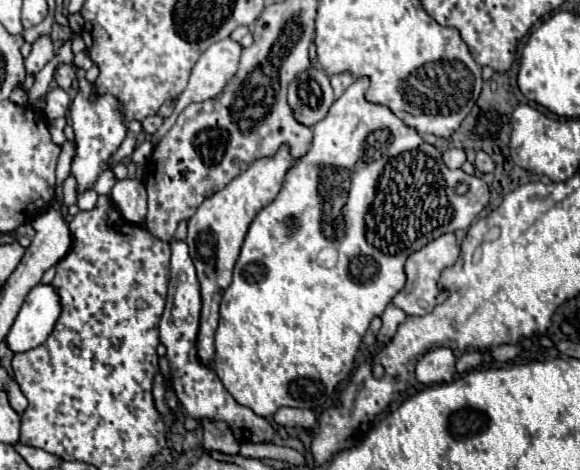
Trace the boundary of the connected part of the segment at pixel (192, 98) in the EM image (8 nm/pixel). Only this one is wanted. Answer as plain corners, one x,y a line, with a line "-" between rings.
222,39
222,41
214,43
214,45
210,45
210,49
206,49
206,51
200,55
200,59
196,61
196,65
194,65
194,69
192,69
192,73
190,73
190,79
188,79
186,89
184,89
182,95
176,99
173,114
166,118
161,127
153,134
152,143
154,145
168,133
186,105
198,103
198,101
206,101
206,99
212,99
212,97
216,97
216,95
224,89
224,85
226,85
226,83
234,77
234,73
238,71
240,53
242,53
240,43
236,43
236,41
232,41
232,39

